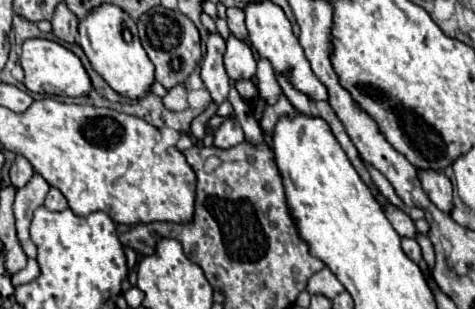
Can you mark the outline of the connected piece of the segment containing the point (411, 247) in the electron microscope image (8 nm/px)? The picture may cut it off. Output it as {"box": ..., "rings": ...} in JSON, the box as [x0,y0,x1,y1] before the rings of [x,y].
{"box":[402,238,422,262],"rings":[[[402,238],[402,250],[404,250],[404,254],[406,254],[412,262],[420,262],[420,260],[422,260],[422,250],[420,250],[420,244],[418,244],[416,240]]]}

